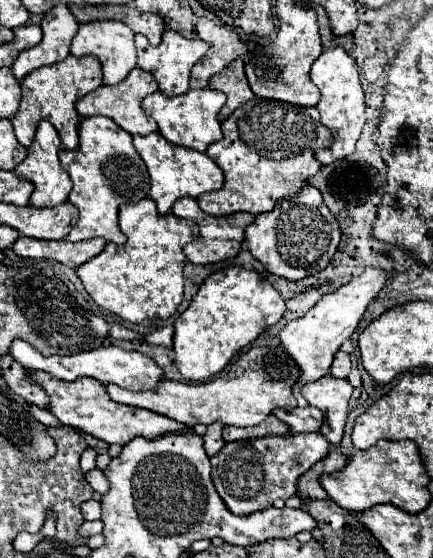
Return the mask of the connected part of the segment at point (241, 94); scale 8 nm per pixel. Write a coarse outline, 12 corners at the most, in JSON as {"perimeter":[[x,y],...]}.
{"perimeter":[[243,60],[209,80],[209,88],[227,96],[221,122],[253,98]]}

